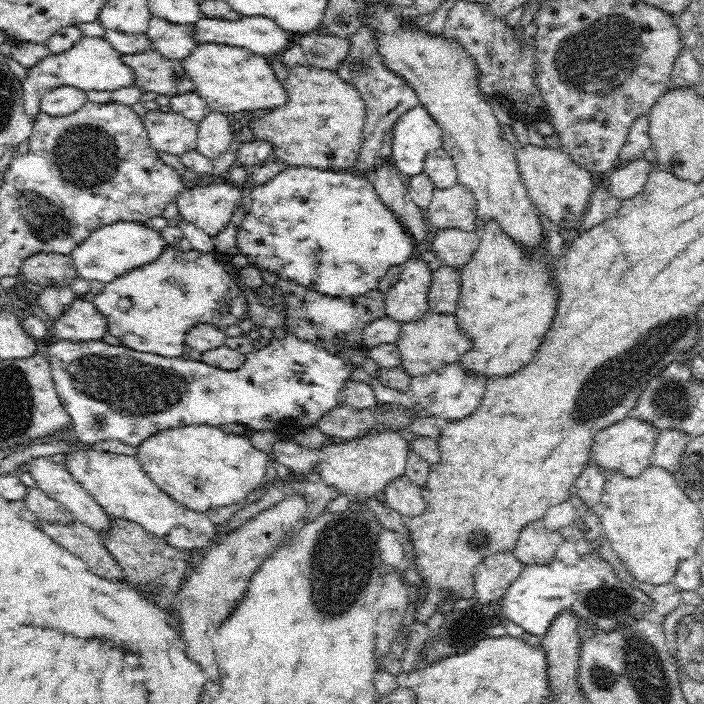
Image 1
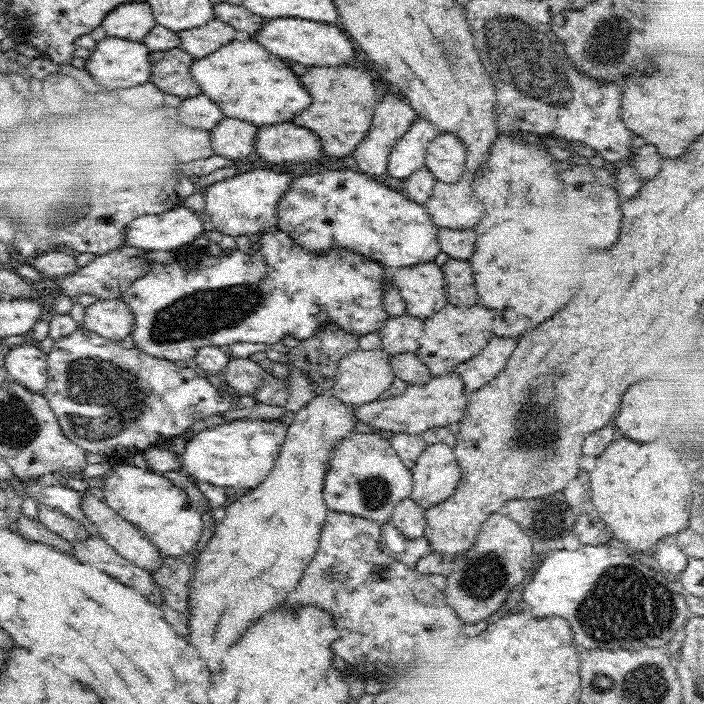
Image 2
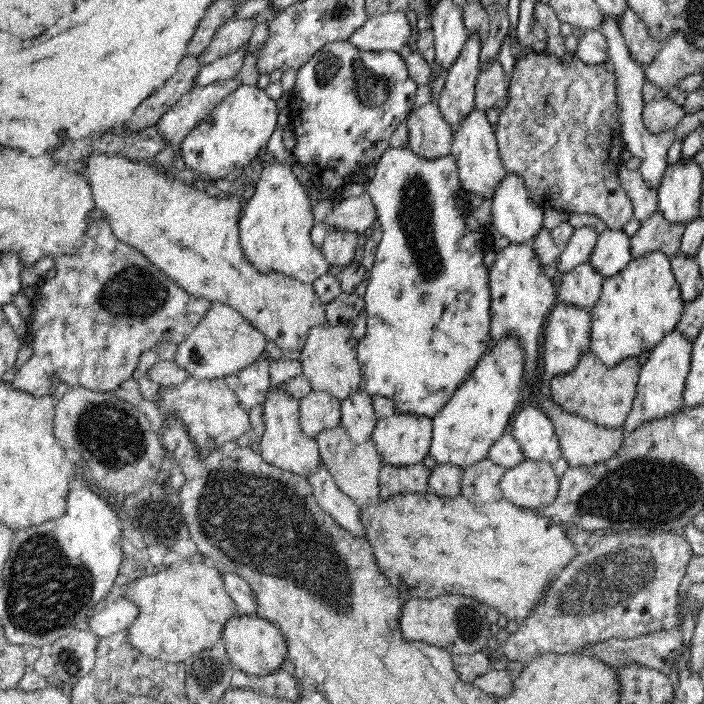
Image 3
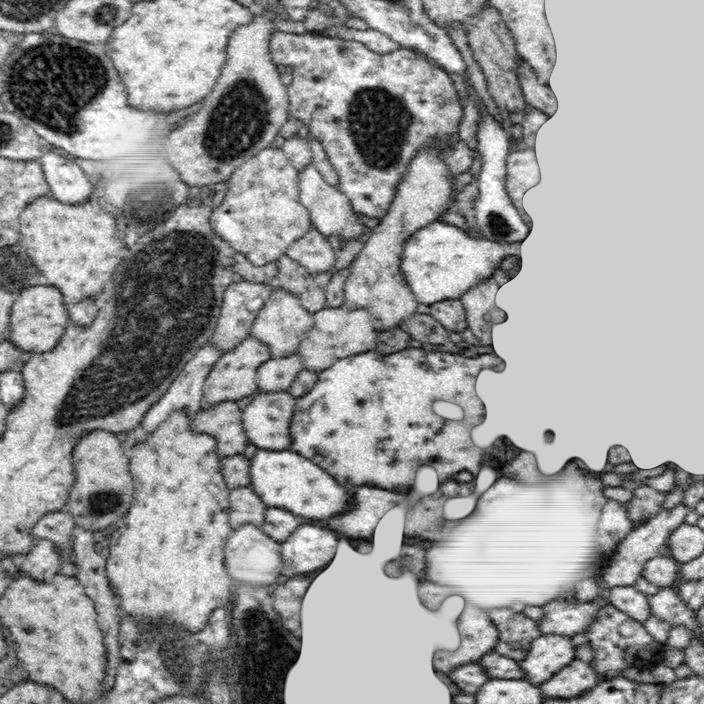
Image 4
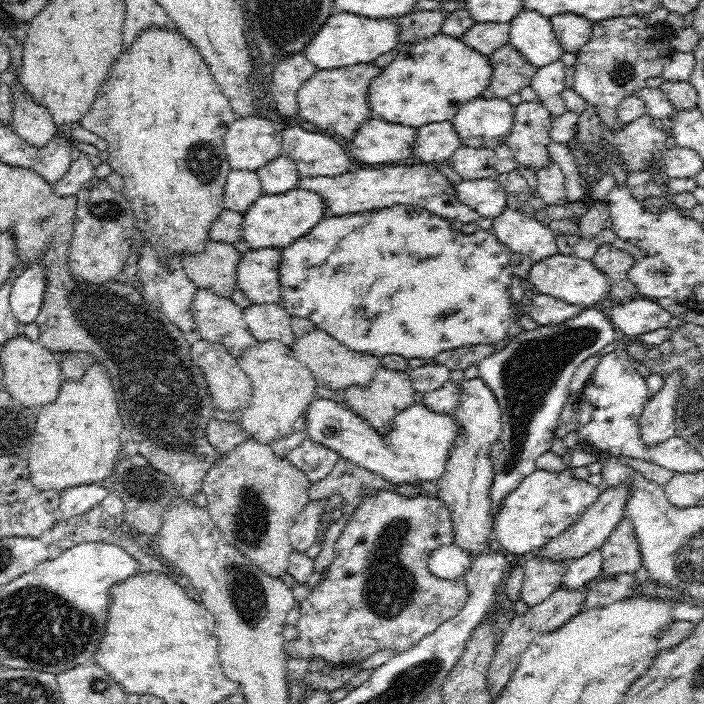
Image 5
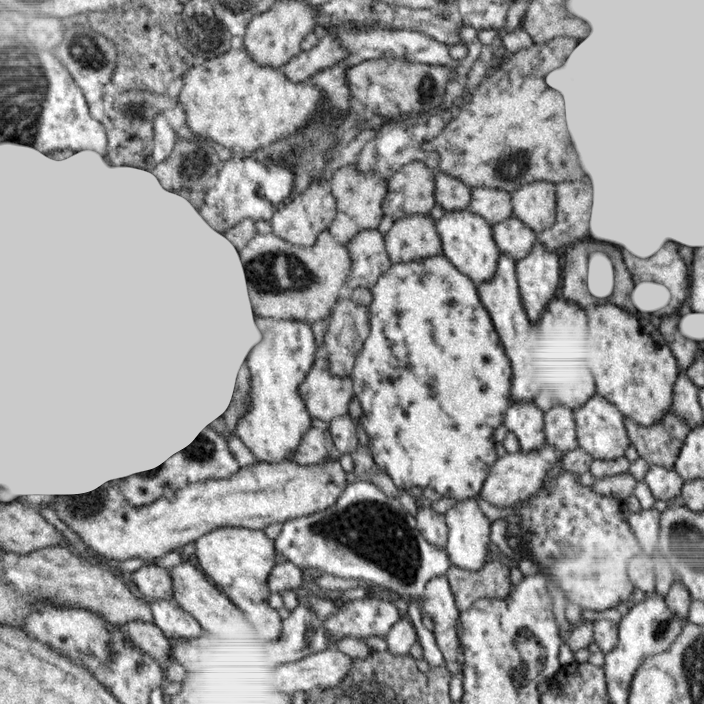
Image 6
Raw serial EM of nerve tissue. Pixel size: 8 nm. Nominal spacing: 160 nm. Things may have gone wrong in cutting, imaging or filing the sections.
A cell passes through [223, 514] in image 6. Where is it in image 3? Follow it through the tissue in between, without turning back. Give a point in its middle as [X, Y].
[358, 214]

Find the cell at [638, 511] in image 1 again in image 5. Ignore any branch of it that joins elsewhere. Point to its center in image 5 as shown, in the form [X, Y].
[75, 443]

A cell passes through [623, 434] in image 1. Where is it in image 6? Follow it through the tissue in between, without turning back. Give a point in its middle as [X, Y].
[273, 36]

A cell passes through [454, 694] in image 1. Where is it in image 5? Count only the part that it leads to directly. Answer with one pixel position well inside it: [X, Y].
[158, 644]

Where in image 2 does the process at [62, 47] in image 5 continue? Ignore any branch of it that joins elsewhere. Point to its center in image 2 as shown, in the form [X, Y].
[673, 109]

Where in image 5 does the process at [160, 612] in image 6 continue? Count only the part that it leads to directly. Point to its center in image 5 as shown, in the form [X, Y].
[579, 571]

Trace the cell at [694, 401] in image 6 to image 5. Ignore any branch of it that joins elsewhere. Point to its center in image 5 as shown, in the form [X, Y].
[485, 39]

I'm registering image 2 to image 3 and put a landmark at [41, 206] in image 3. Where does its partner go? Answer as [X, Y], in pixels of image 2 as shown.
[266, 684]

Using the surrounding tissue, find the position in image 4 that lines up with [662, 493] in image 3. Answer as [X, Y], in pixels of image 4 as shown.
[268, 682]

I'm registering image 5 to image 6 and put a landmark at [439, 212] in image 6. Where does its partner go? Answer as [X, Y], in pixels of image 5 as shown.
[232, 237]

